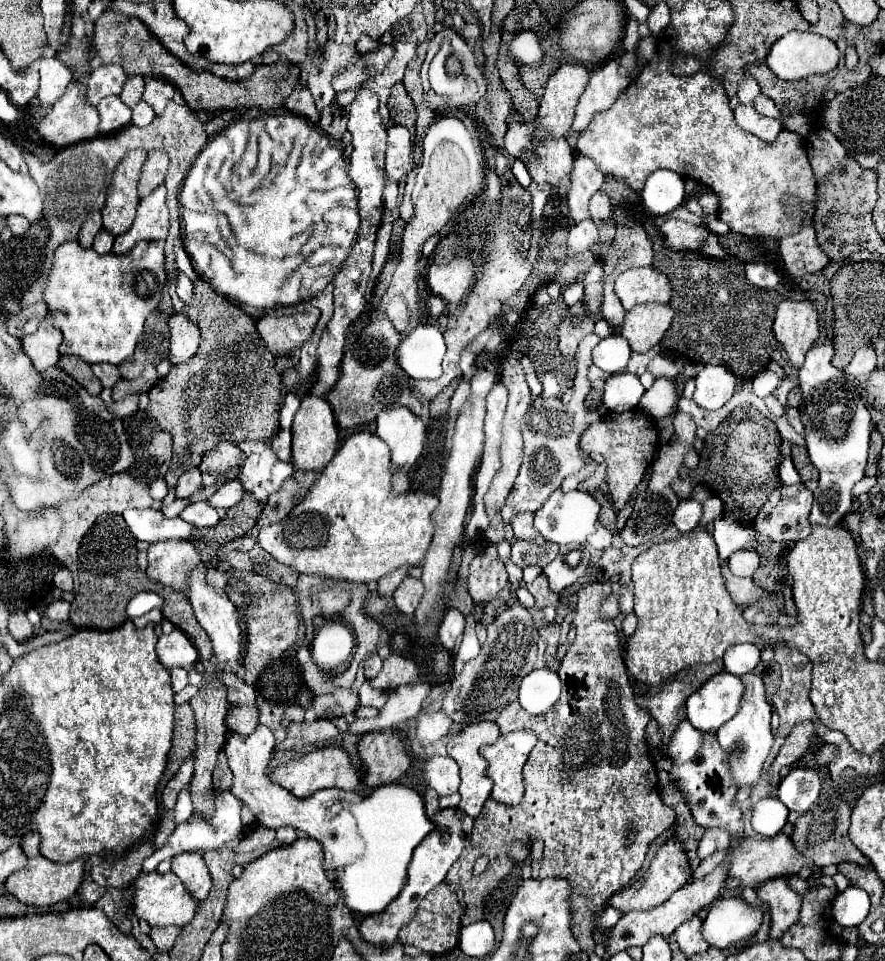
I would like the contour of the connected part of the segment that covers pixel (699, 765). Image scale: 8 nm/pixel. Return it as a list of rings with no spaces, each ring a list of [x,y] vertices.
[[[703,734],[703,746],[693,760],[689,760],[685,764],[673,762],[673,768],[669,770],[669,778],[671,778],[671,784],[675,786],[675,790],[679,790],[687,796],[687,806],[691,808],[691,814],[697,824],[701,824],[703,828],[721,824],[723,828],[727,828],[731,832],[731,836],[735,836],[739,840],[743,838],[741,810],[735,800],[737,786],[735,786],[735,780],[731,774],[729,754],[719,746],[715,734]]]

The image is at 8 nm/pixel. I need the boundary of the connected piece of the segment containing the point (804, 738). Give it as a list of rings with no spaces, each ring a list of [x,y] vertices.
[[[801,722],[797,726],[793,726],[791,734],[785,738],[785,744],[781,746],[777,758],[773,760],[771,764],[771,770],[769,770],[769,776],[771,776],[771,786],[769,790],[775,790],[781,776],[779,776],[779,770],[783,766],[791,766],[793,762],[797,762],[803,752],[809,748],[811,744],[811,736],[813,736],[813,724],[811,722]]]

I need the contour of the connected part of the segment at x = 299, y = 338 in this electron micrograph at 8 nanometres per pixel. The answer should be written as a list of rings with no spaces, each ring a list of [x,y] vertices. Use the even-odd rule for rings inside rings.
[[[311,308],[311,312],[295,316],[263,316],[257,320],[257,330],[275,356],[289,354],[311,336],[319,322],[319,314],[321,312],[317,308]]]

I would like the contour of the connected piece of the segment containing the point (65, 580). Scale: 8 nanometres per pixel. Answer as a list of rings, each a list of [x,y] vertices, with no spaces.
[[[61,568],[55,576],[53,576],[53,582],[57,588],[61,590],[73,590],[73,578],[71,578],[71,572],[67,568]]]

